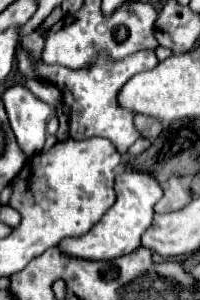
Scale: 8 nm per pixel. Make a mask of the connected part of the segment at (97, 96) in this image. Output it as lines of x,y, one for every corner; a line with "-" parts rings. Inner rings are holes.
23,46
17,50
17,66
25,78
29,78
29,80
37,78
37,80
51,82
53,86
57,86
63,92
63,104
69,106
69,122
71,122
69,136
73,140
85,140
85,138
93,138
93,136
109,138
115,144
119,154
125,154
131,148
131,144
139,138
139,132
133,124
133,118
135,118
133,110
123,108
117,102
117,94
121,92
121,88
125,86
125,82
129,78
133,78
139,72
145,72
145,70
153,70
157,64
159,64
159,60
153,50
141,50
141,52
135,52
133,56
127,56
121,62
107,62
101,66
97,64
95,68
85,70
85,72
71,72
61,66
49,66
41,60
33,60
29,50

